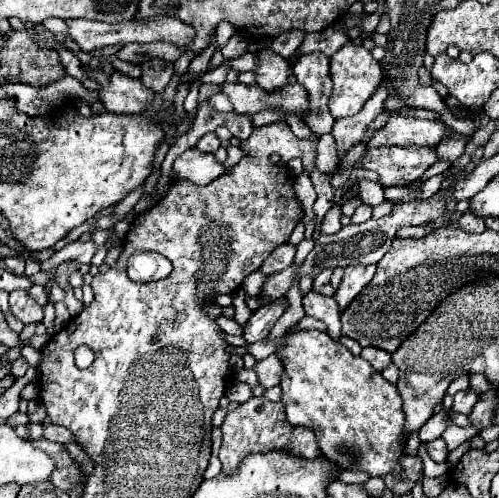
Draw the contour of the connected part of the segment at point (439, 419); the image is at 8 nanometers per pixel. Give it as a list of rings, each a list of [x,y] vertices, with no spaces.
[[[442,410],[438,414],[434,414],[418,432],[420,440],[422,442],[430,442],[438,436],[442,436],[442,432],[448,428],[448,426],[470,426],[470,420],[468,416],[464,414],[458,414],[454,410]]]

